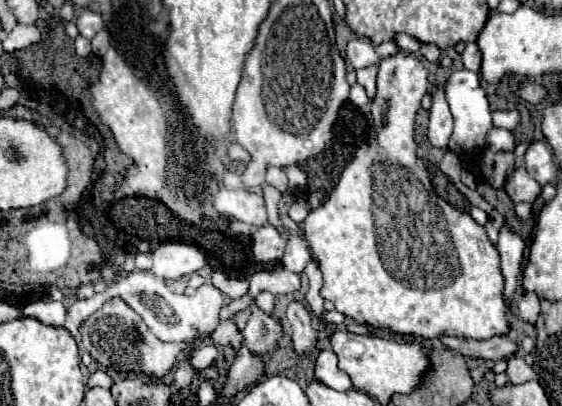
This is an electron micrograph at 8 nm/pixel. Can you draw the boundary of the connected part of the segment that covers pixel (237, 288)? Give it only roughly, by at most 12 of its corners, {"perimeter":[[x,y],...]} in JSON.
{"perimeter":[[217,271],[211,283],[229,299],[249,291],[249,279],[229,279]]}

